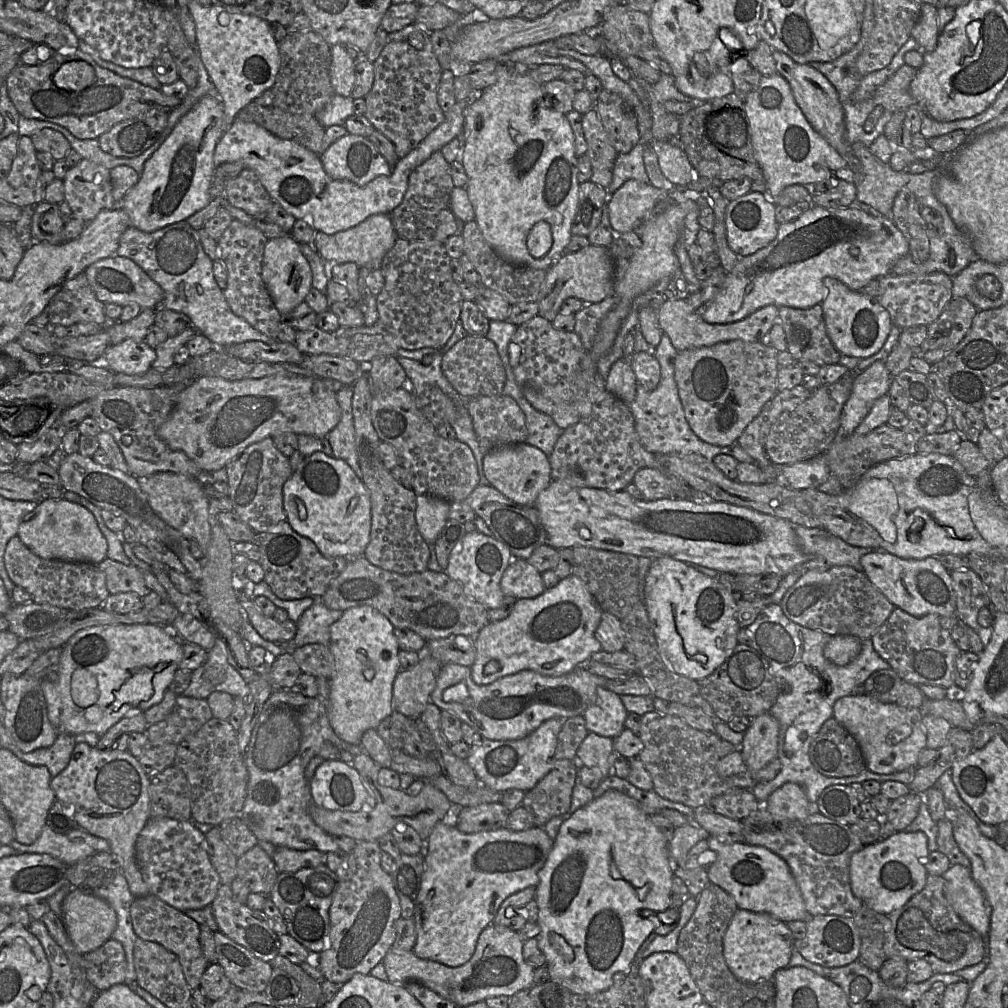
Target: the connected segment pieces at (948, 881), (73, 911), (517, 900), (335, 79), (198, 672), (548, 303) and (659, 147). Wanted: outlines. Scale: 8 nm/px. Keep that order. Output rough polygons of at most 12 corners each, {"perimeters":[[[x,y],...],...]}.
{"perimeters":[[[970,870],[941,876],[955,912],[988,935],[991,906]],[[71,888],[62,921],[86,954],[112,938],[117,916],[88,890]],[[530,886],[508,896],[494,923],[519,932],[528,922],[524,906],[535,898]],[[342,45],[331,46],[330,80],[335,94],[349,97],[355,60]],[[220,640],[192,671],[182,696],[206,699],[215,691],[248,693]],[[607,247],[563,254],[548,270],[538,315],[552,322],[575,297],[614,295]],[[650,143],[666,179],[684,187],[696,179],[681,146]]]}

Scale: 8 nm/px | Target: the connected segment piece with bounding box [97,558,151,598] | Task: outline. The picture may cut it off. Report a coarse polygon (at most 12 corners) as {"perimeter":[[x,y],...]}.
{"perimeter":[[106,558],[97,567],[110,594],[151,592],[142,571]]}

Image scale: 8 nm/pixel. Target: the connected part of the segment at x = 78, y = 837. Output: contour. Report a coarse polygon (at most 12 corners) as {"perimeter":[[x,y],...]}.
{"perimeter":[[49,825],[32,844],[9,844],[20,854],[48,854],[73,865],[98,852],[107,840],[78,829]]}

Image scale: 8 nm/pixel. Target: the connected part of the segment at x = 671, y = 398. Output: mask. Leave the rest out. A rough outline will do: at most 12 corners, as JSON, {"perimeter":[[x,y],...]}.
{"perimeter":[[662,333],[653,391],[628,404],[641,444],[655,455],[712,460],[731,447],[704,442],[687,422],[675,381],[678,353]]}

